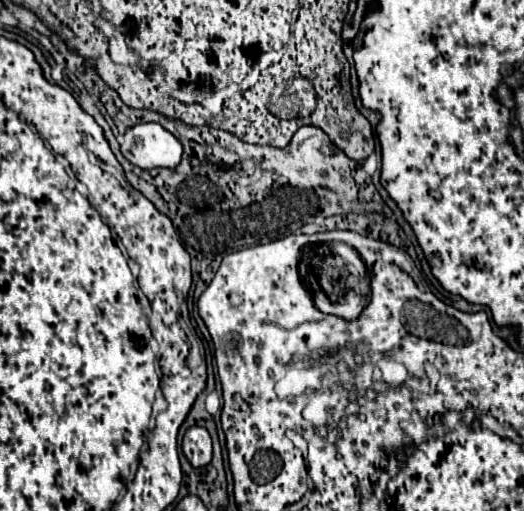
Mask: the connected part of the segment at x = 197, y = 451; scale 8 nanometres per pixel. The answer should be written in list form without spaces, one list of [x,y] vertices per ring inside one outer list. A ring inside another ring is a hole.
[[[191,426],[185,436],[183,436],[183,454],[187,456],[187,460],[195,466],[207,466],[213,458],[213,446],[211,446],[211,436],[203,426]]]

